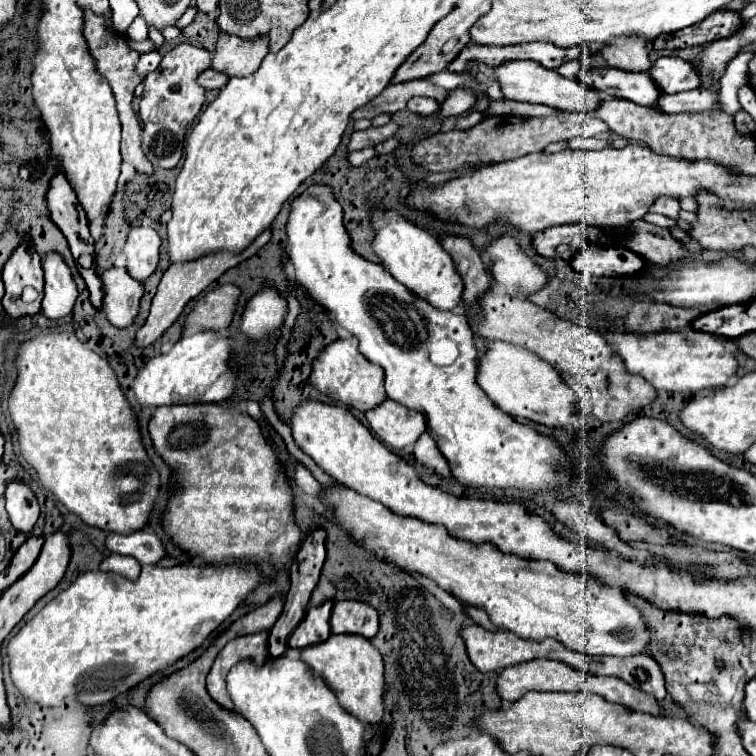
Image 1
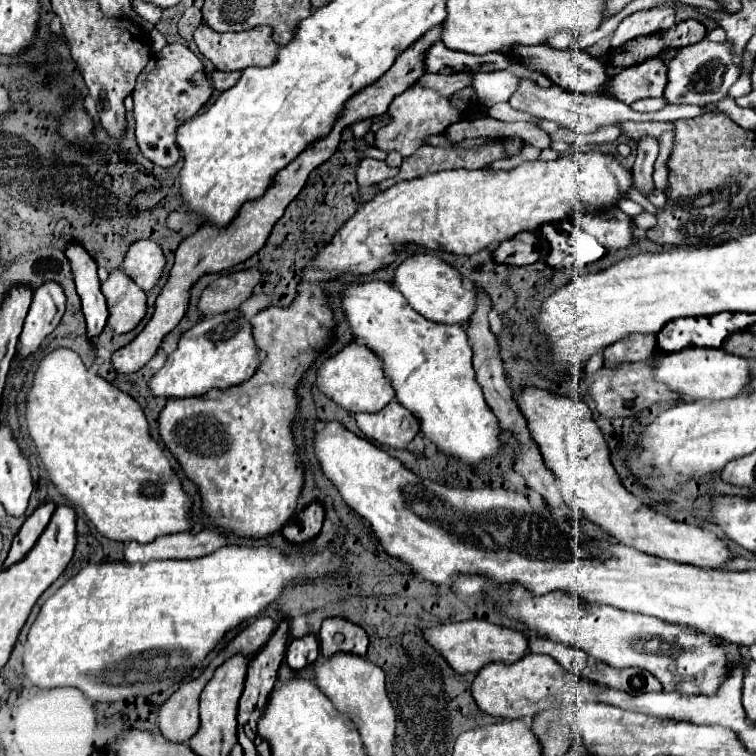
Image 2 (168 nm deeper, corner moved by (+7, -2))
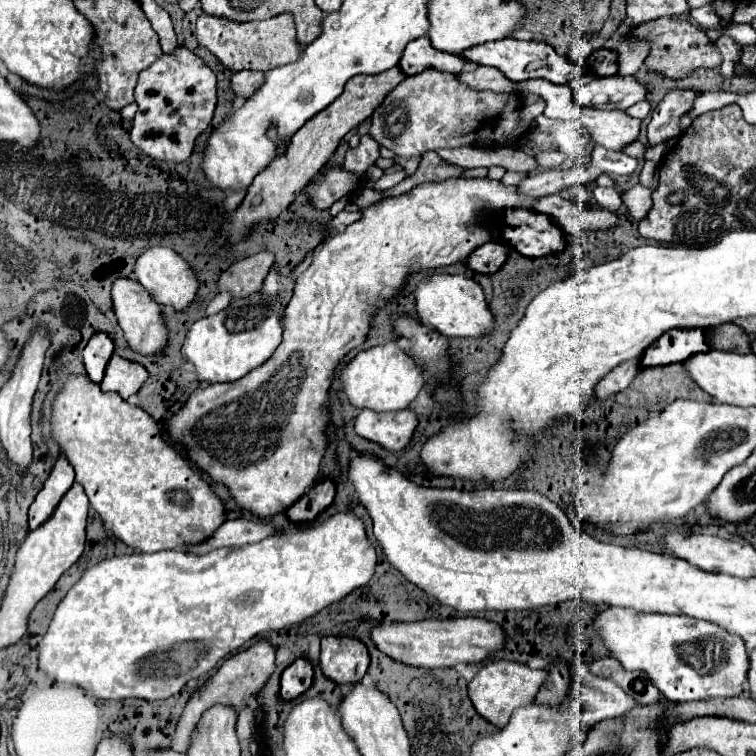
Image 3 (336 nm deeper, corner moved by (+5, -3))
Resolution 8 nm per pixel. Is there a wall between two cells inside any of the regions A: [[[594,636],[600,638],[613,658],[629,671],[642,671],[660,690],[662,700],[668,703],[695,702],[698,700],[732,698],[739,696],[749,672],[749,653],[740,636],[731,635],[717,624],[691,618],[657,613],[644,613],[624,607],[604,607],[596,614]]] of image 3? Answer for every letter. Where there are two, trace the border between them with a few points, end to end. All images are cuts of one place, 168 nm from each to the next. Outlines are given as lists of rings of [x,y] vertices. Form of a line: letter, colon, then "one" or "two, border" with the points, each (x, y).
A: one

